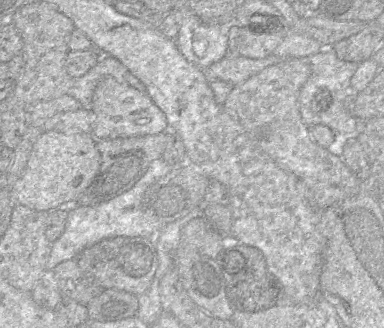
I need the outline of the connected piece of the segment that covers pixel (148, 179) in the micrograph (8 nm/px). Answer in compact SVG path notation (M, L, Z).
M162 158L153 161L143 177L125 193L93 206L72 204L68 207L68 217L63 234L51 244L51 253L46 270L53 270L60 263L77 258L84 250L102 240L127 236L154 238L167 224L151 220L143 211L142 198L148 187L168 174L173 167Z

